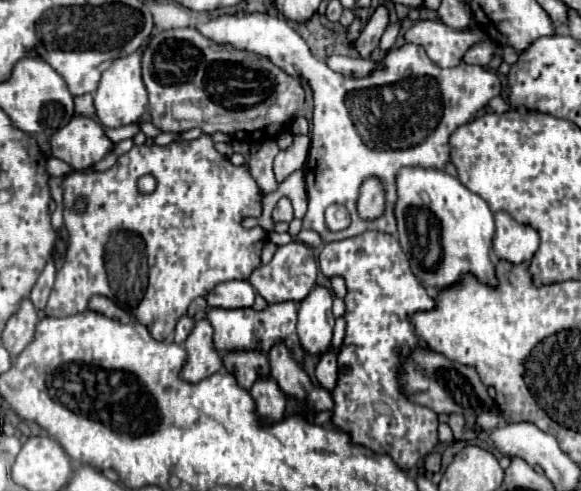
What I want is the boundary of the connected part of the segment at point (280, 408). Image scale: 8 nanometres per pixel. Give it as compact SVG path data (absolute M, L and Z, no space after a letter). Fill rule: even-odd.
M259 378L253 388L249 390L249 394L255 400L255 408L257 408L257 416L265 422L279 422L285 414L285 406L287 406L287 398L283 396L283 392L279 390L279 386L275 384L273 378Z

